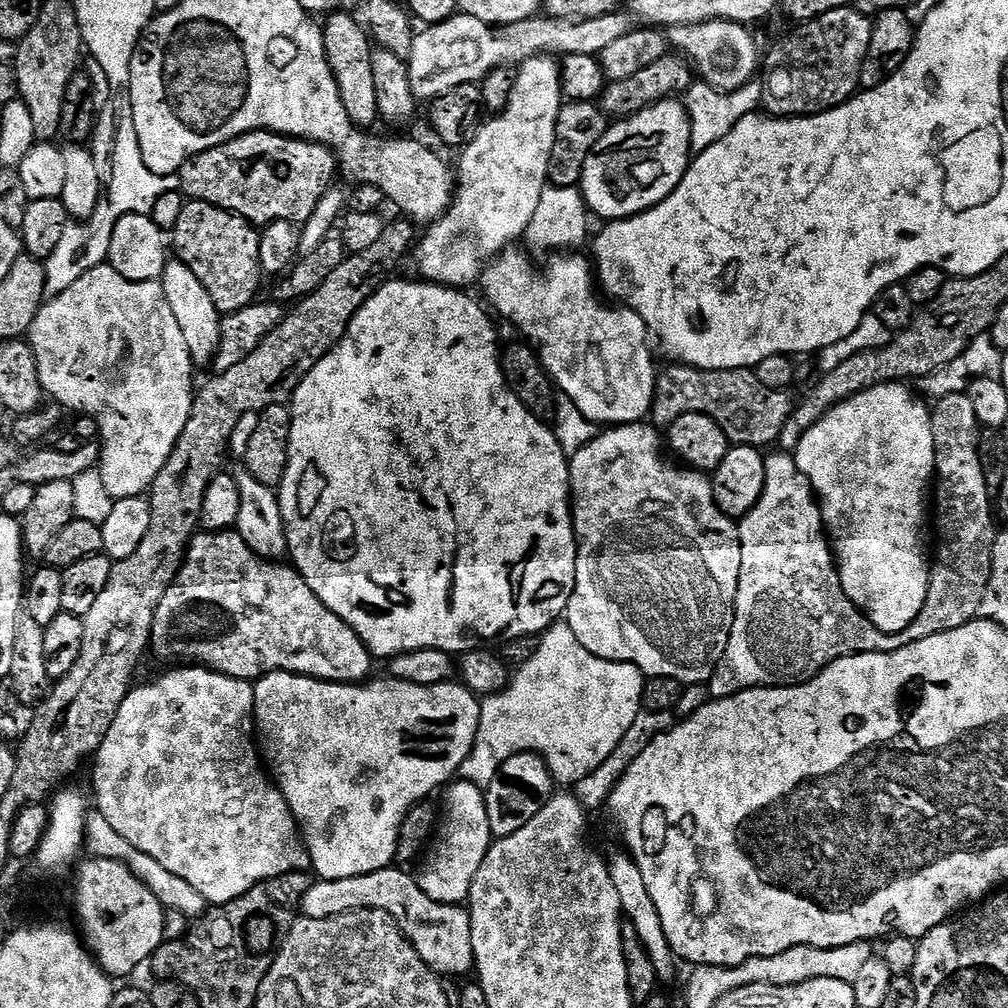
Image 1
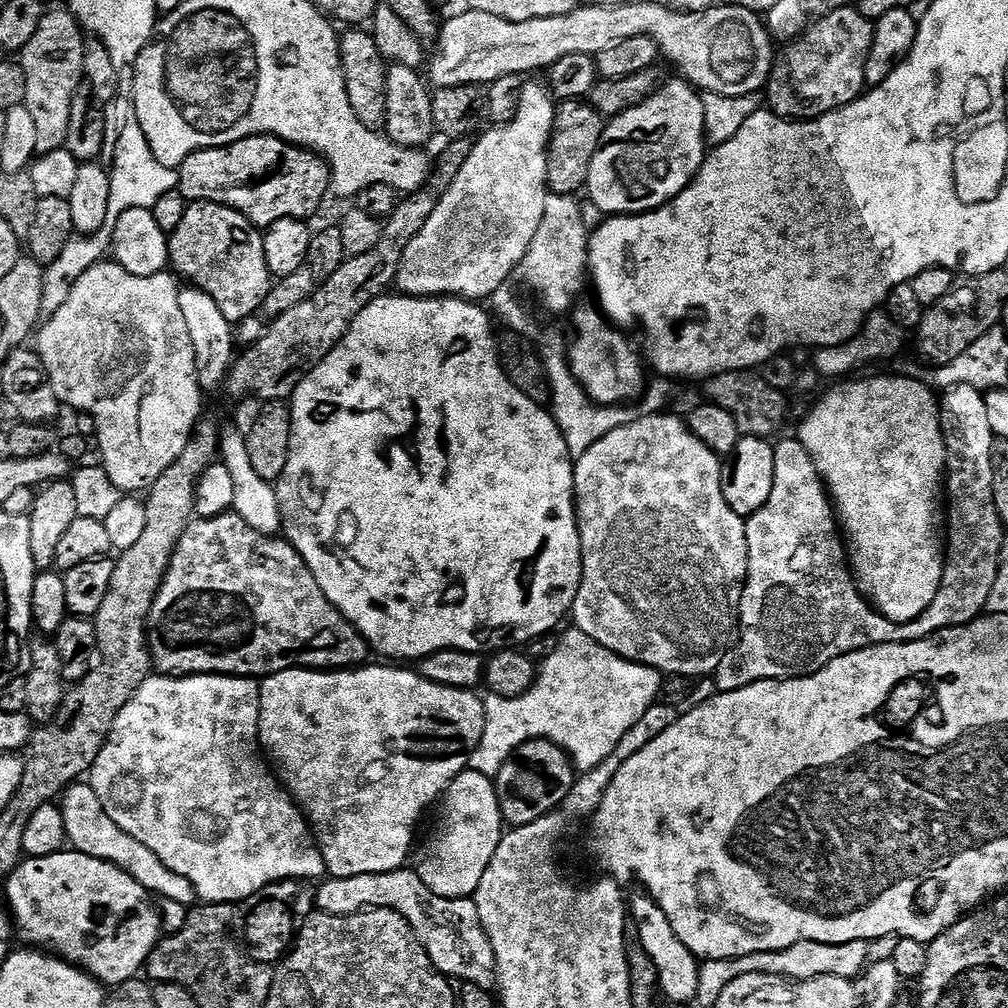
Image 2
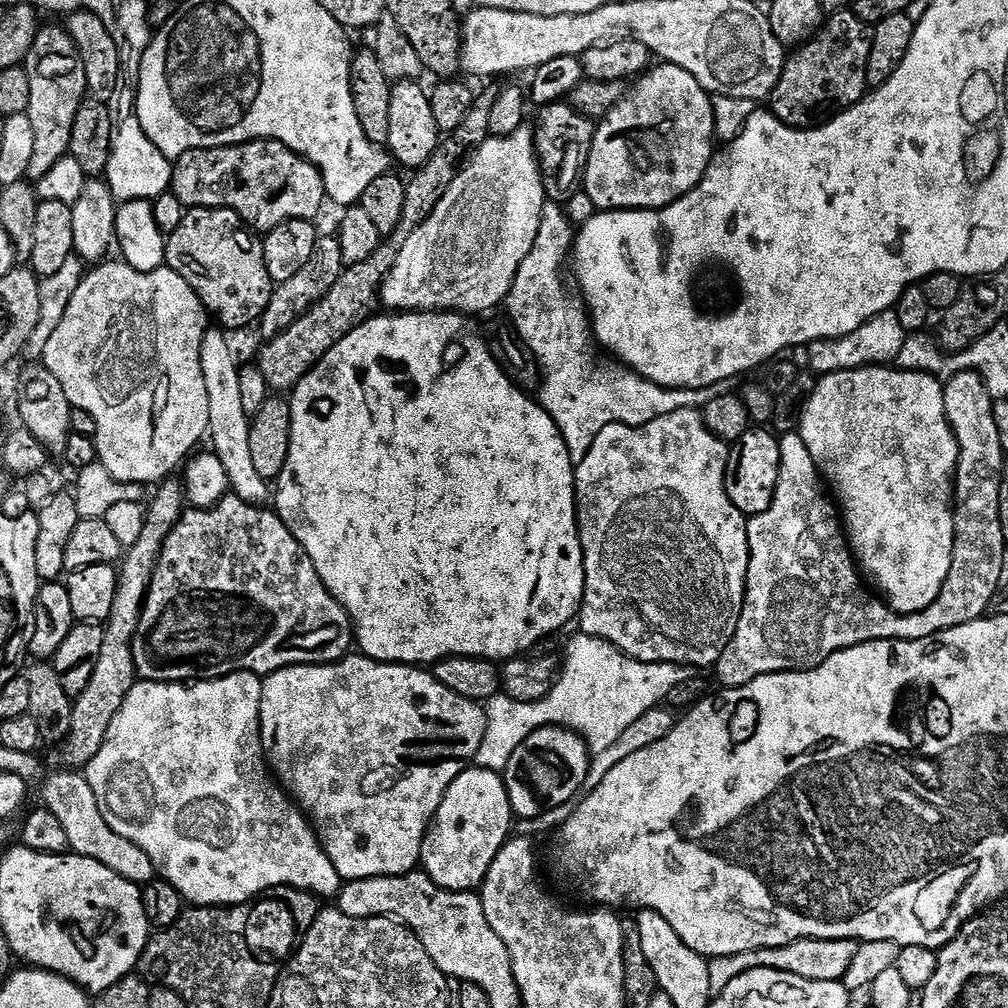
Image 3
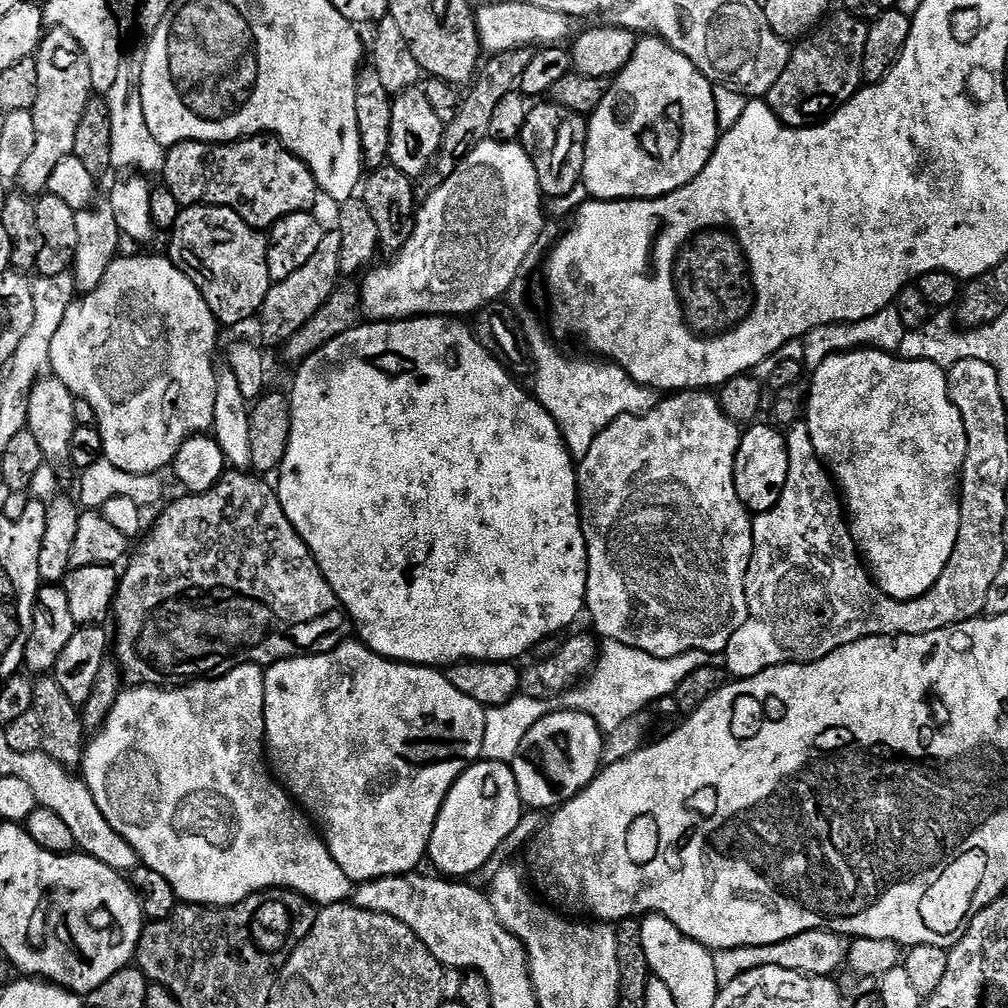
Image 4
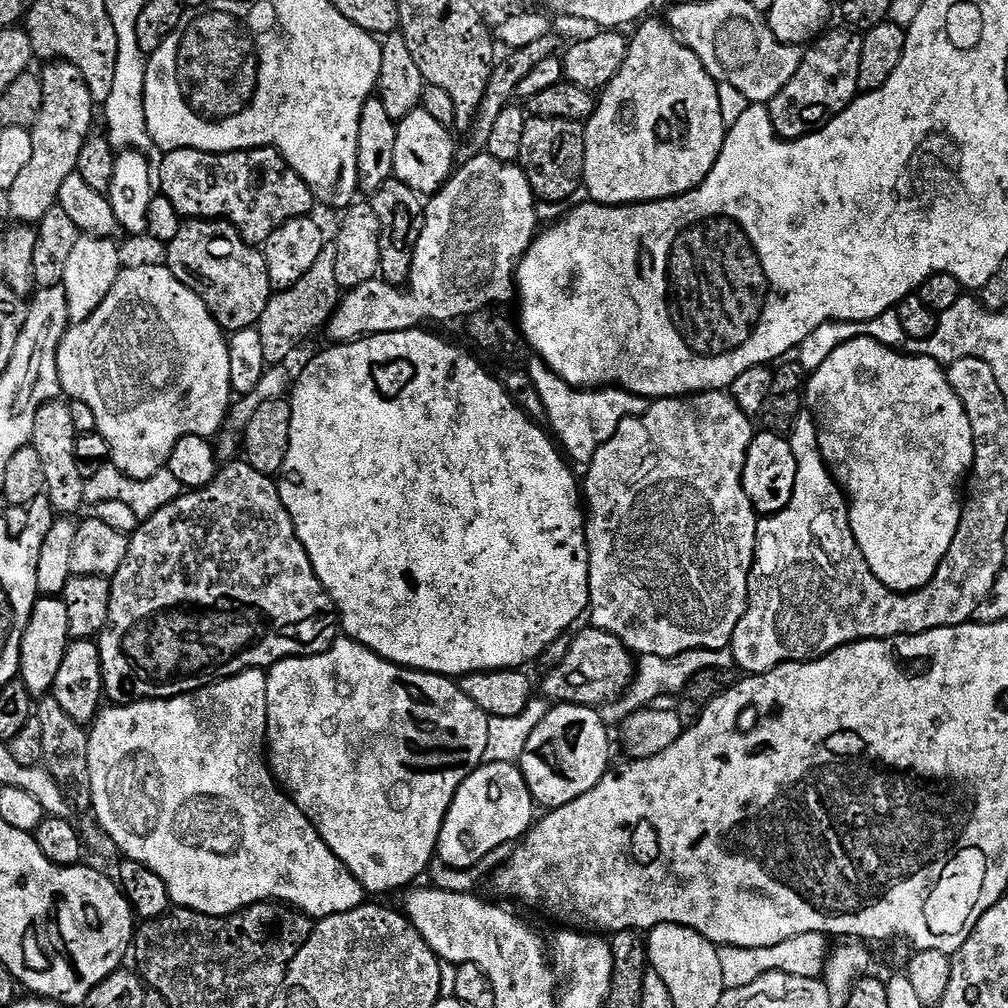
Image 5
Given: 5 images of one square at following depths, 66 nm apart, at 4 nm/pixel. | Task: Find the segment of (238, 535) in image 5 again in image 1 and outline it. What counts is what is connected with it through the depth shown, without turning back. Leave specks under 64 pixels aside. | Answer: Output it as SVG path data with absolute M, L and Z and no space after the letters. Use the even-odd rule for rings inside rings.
M200 530L193 536L188 553L184 555L184 565L181 566L180 572L174 578L170 590L166 590L166 594L154 614L150 648L153 653L156 651L160 656L177 656L180 662L191 662L193 665L221 672L223 676L233 676L249 682L255 682L261 676L270 675L271 672L296 672L299 676L313 676L316 680L334 680L337 684L358 684L367 681L373 675L374 657L364 639L342 618L338 618L338 614L334 614L334 610L330 610L320 601L318 594L314 594L314 590L310 588L306 578L302 578L299 570L291 563L267 560L260 556L235 530L223 532Z

